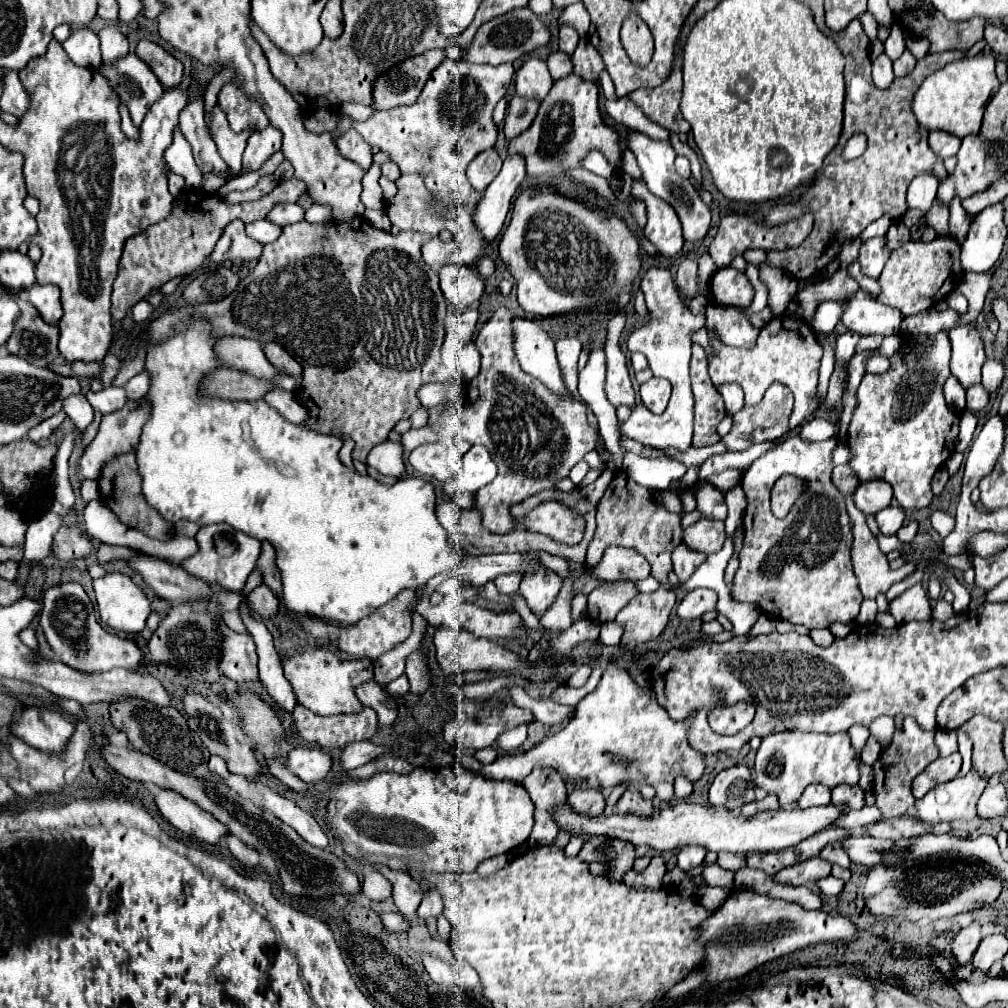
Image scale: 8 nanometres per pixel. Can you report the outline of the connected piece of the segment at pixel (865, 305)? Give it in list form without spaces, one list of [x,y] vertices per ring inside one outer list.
[[[858,290],[858,294],[848,300],[844,316],[842,316],[844,326],[862,336],[864,334],[880,334],[880,336],[896,334],[900,332],[902,320],[904,320],[904,314],[898,308],[892,308],[874,300],[864,290]]]

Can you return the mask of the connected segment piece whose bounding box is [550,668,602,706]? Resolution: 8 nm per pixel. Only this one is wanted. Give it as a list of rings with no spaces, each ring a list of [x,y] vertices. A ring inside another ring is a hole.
[[[594,668],[594,670],[592,670],[592,676],[588,678],[588,682],[586,682],[582,688],[572,688],[572,686],[564,684],[556,688],[550,698],[552,698],[554,702],[558,702],[558,704],[576,706],[588,692],[592,692],[592,690],[596,688],[600,676],[602,676],[602,668]]]

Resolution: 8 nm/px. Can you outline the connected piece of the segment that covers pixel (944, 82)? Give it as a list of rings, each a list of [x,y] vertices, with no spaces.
[[[994,56],[964,58],[930,74],[912,98],[912,112],[920,126],[926,130],[944,130],[958,138],[966,134],[978,134],[982,128],[982,116],[992,94],[998,92],[1000,80],[996,76]]]

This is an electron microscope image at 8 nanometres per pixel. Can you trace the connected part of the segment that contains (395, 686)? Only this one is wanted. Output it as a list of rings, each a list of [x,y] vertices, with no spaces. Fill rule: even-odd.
[[[402,674],[402,676],[396,678],[394,682],[390,682],[390,684],[388,684],[388,692],[390,692],[392,696],[404,696],[404,694],[408,692],[408,678]]]

